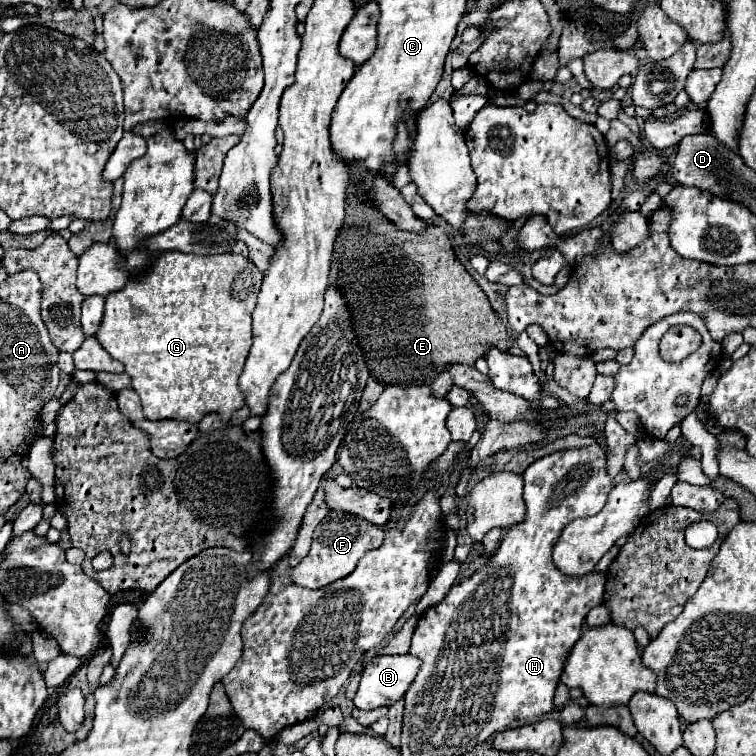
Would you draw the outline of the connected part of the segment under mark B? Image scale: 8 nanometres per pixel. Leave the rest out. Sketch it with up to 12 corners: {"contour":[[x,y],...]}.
{"contour":[[381,655],[365,665],[353,699],[359,709],[405,697],[421,661]]}

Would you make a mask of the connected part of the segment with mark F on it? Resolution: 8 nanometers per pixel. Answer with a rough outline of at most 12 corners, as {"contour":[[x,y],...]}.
{"contour":[[343,511],[317,525],[291,581],[321,589],[355,571],[383,529]]}

